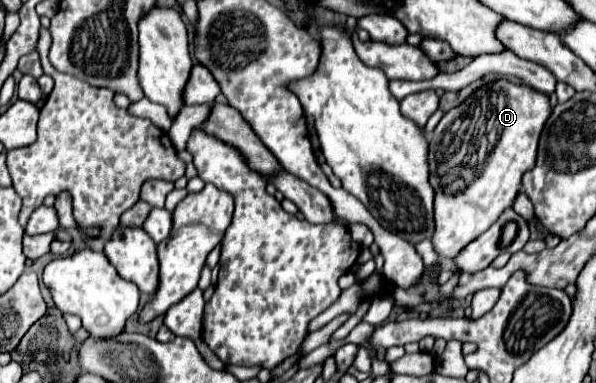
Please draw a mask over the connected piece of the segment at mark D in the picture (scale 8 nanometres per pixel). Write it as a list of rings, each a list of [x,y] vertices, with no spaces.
[[[500,79],[472,93],[462,105],[450,109],[436,125],[430,141],[430,183],[436,191],[434,219],[436,231],[432,237],[434,251],[438,257],[456,259],[456,255],[476,237],[480,237],[506,209],[512,207],[516,193],[520,191],[522,173],[534,167],[536,147],[540,131],[550,117],[552,107],[548,95],[532,91],[524,85],[514,85],[508,79]]]

